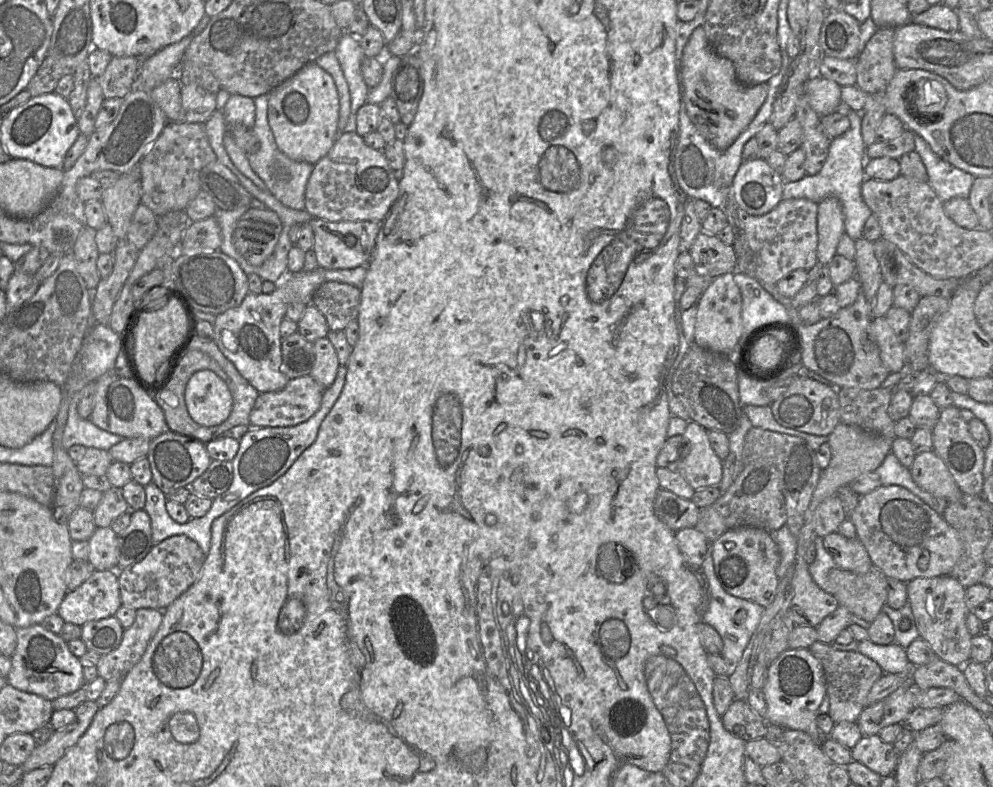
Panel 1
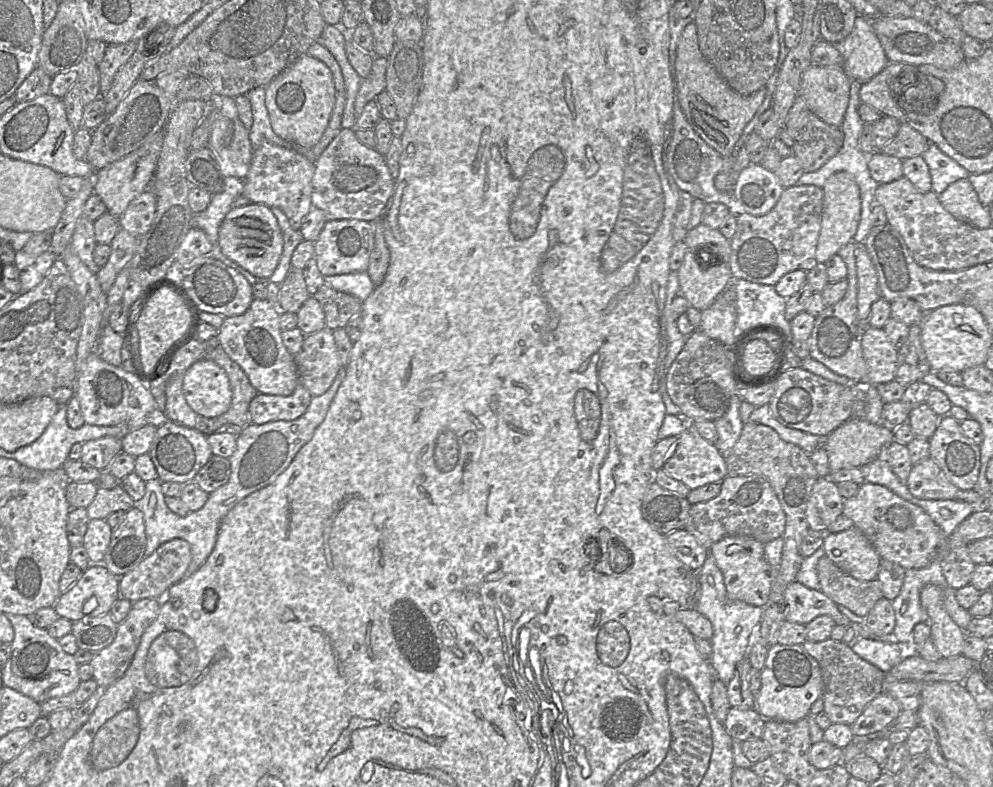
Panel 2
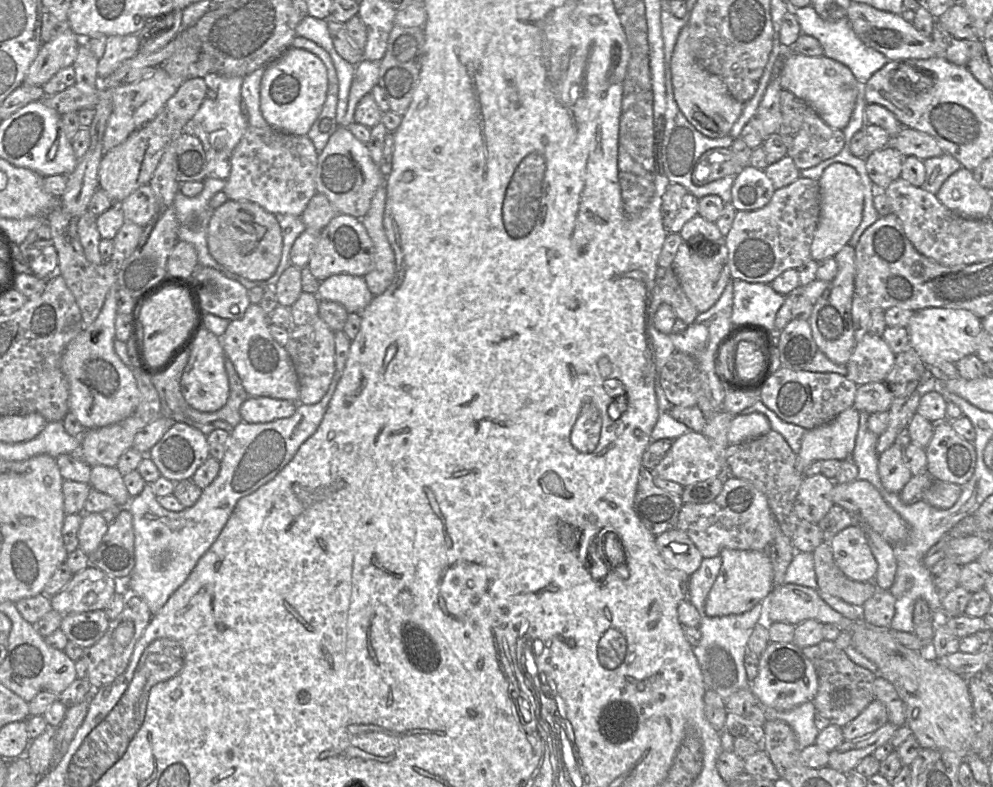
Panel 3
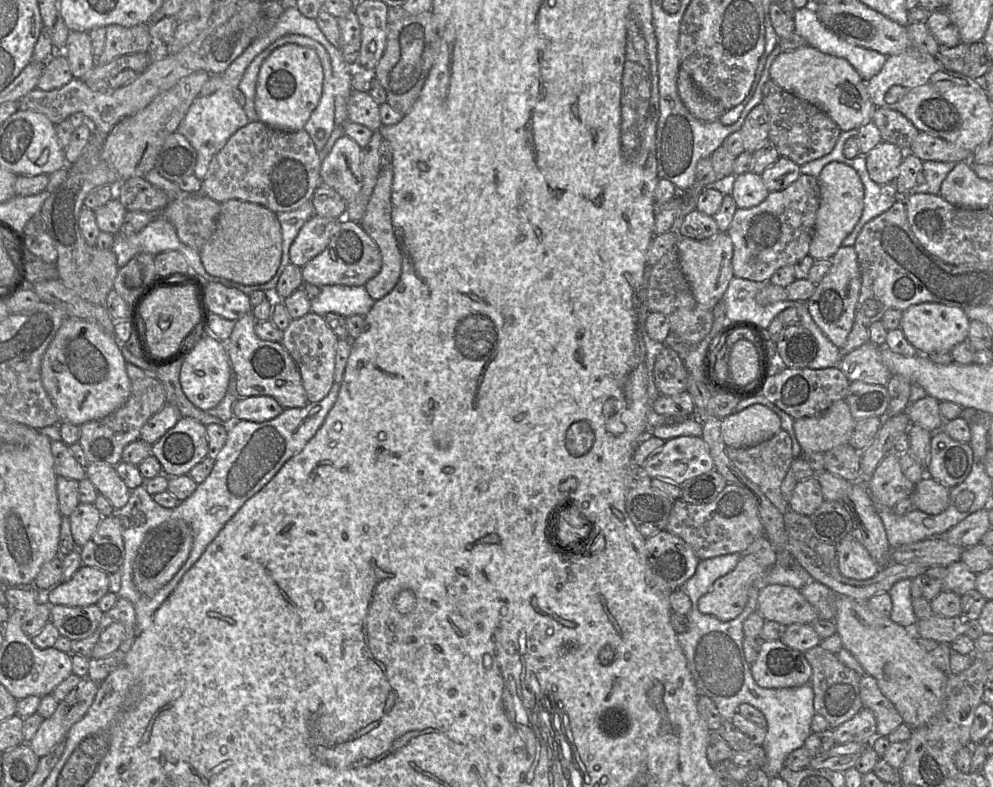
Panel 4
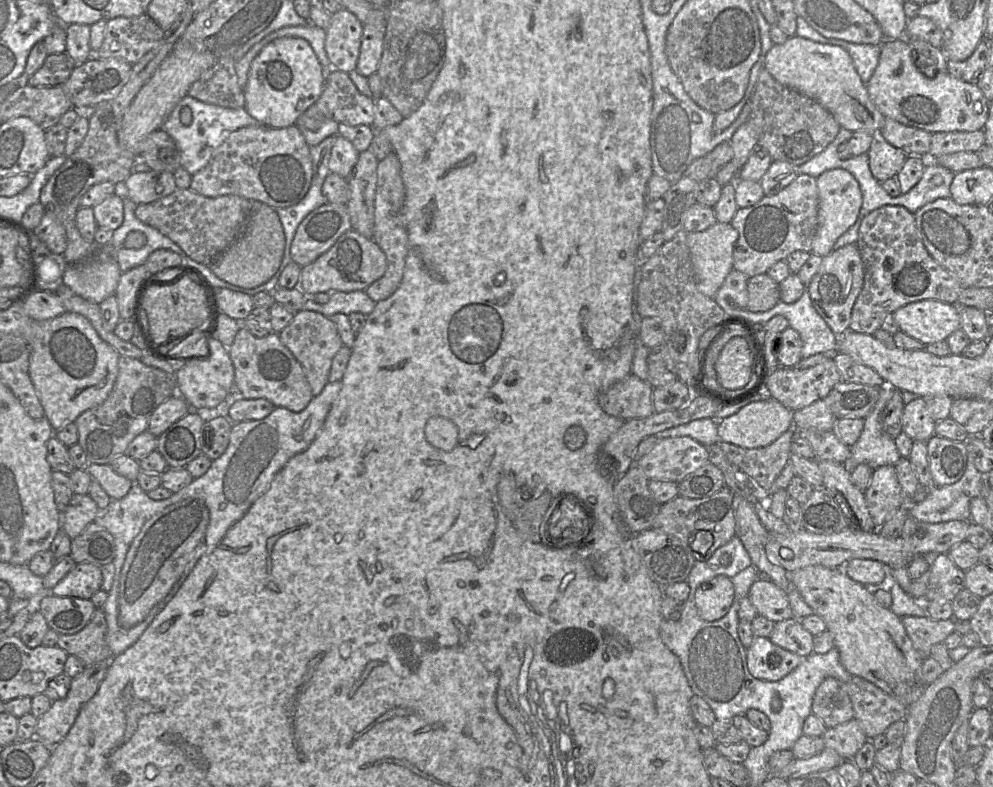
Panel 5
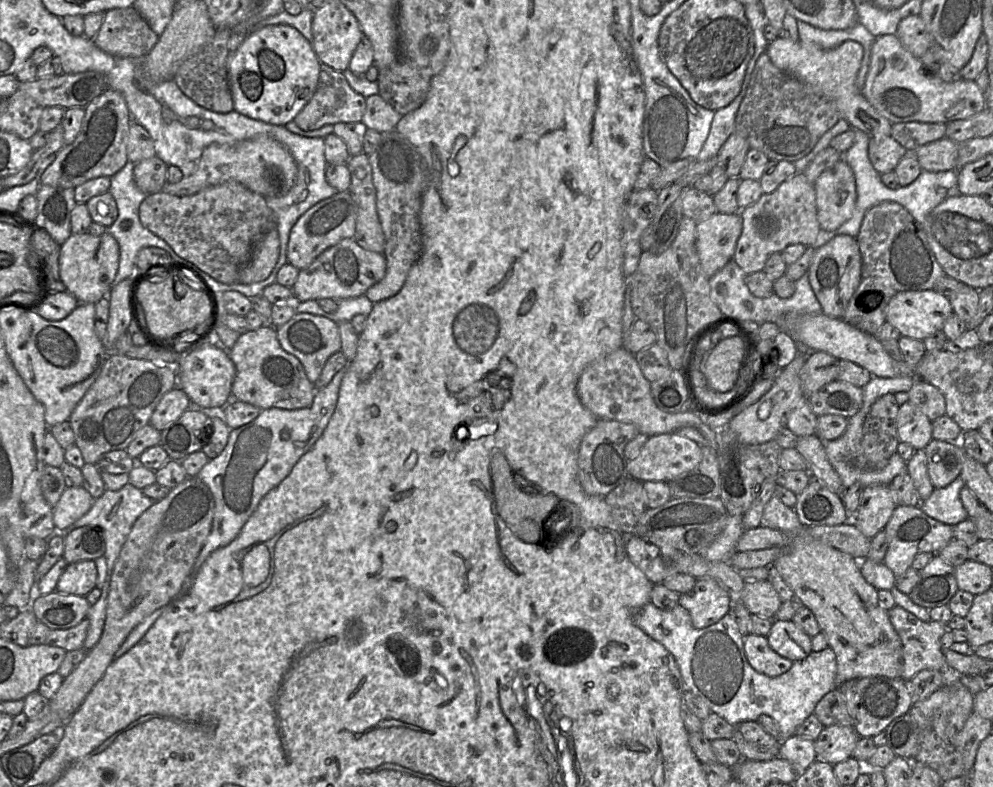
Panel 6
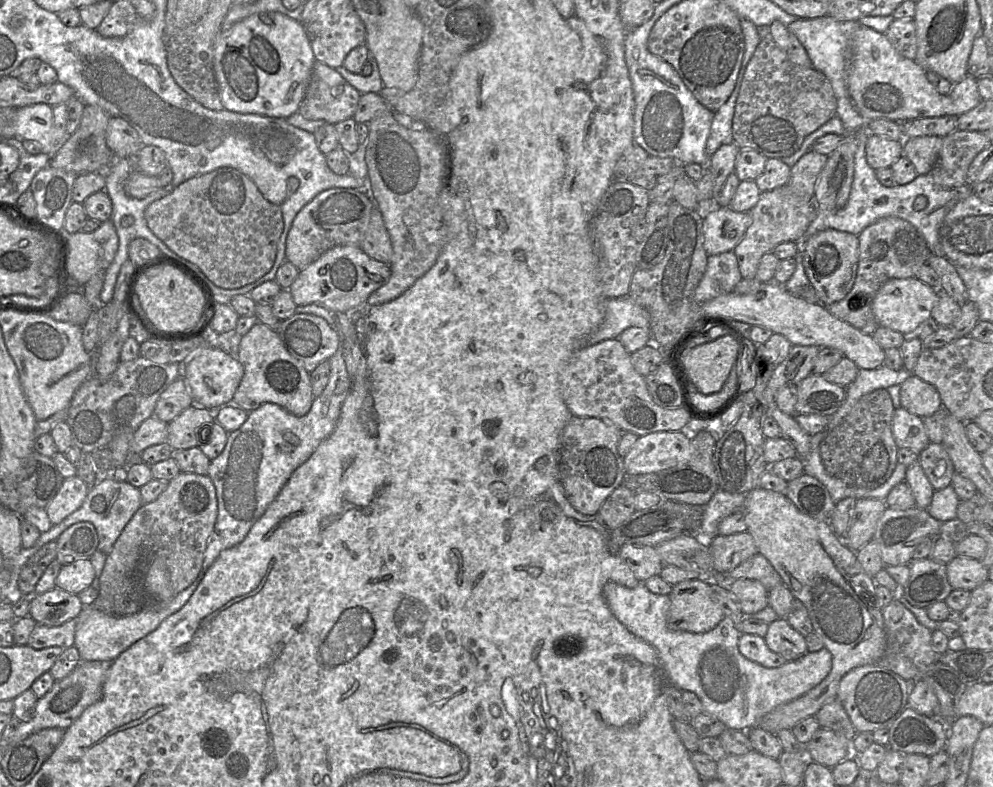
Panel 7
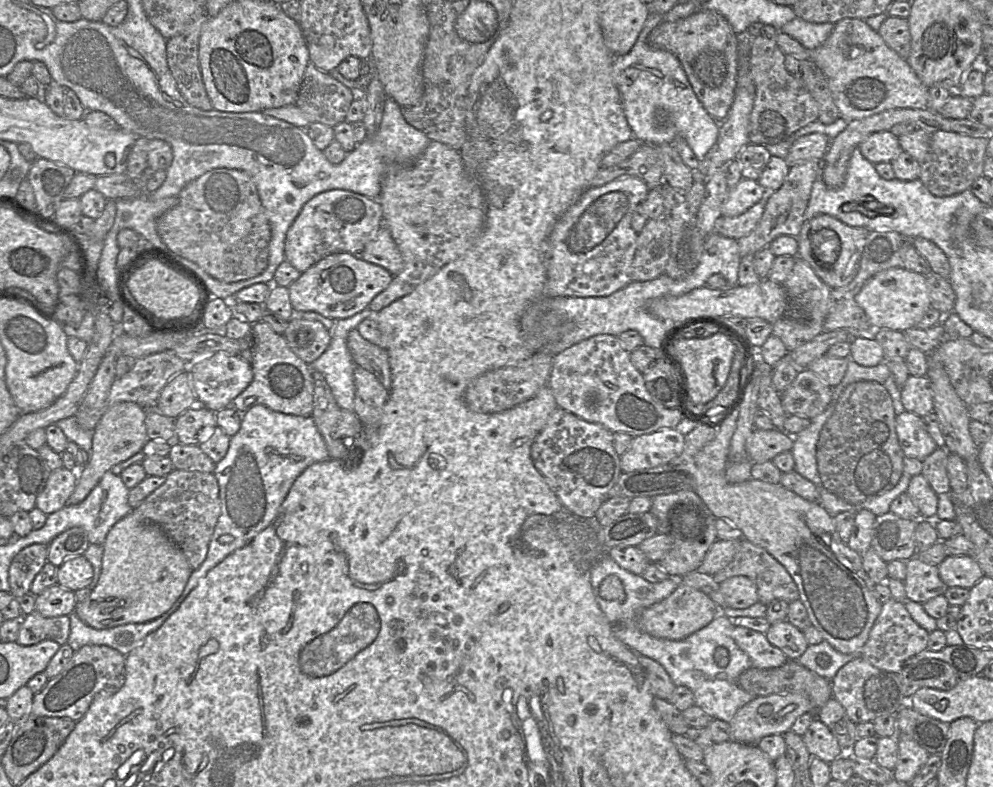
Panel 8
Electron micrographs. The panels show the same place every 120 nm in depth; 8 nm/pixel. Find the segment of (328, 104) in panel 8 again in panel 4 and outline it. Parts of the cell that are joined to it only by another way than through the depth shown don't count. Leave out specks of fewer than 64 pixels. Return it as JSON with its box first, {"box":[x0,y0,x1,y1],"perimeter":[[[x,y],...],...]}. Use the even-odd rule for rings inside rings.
{"box":[347,90,382,131],"perimeter":[[[353,90],[347,104],[347,120],[377,131],[382,126],[379,106],[368,91]]]}

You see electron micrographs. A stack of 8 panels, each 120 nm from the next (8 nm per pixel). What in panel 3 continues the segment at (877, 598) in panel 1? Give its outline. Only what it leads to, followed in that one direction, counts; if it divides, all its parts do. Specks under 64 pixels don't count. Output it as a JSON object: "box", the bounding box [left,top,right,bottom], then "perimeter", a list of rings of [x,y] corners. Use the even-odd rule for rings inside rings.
{"box":[814,541,878,608],"perimeter":[[[823,541],[814,551],[814,568],[818,588],[857,608],[878,589],[874,582],[858,582],[846,577],[836,565],[829,542]]]}

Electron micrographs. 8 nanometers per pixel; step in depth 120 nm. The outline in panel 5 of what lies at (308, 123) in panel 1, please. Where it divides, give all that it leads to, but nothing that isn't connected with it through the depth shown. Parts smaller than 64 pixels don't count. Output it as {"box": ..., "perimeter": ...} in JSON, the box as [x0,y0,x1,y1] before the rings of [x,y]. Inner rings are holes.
{"box":[244,38,325,128],"perimeter":[[[277,38],[264,46],[250,65],[244,90],[244,108],[261,125],[273,128],[293,126],[298,117],[319,98],[325,77],[325,69],[306,40]]]}

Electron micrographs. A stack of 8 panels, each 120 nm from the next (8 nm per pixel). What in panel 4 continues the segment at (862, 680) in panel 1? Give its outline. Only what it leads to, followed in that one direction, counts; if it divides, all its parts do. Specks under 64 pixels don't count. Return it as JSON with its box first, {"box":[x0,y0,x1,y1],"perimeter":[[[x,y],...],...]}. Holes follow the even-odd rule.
{"box":[803,645,863,729],"perimeter":[[[820,645],[808,649],[803,655],[812,668],[810,684],[814,691],[814,710],[827,720],[830,729],[835,729],[853,718],[863,708],[860,698],[861,676],[844,665],[836,654]]]}

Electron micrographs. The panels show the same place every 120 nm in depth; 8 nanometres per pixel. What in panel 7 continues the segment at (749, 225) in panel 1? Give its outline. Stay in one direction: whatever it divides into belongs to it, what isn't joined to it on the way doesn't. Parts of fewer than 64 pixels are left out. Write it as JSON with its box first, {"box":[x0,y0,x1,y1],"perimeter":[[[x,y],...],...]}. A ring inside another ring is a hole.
{"box":[734,184,818,279],"perimeter":[[[787,184],[770,191],[761,192],[757,204],[750,210],[752,223],[734,248],[742,277],[744,279],[754,278],[761,257],[765,253],[773,251],[777,245],[805,239],[805,232],[817,216],[817,212],[818,206],[815,196],[814,199],[802,199]]]}

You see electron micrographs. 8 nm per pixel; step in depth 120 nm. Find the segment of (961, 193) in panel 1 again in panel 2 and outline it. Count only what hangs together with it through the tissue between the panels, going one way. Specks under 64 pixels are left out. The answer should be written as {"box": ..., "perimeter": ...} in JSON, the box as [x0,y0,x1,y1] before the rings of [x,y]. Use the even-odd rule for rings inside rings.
{"box":[921,143,970,195],"perimeter":[[[930,143],[921,156],[929,167],[932,191],[937,195],[940,195],[951,183],[970,176],[966,168],[946,155],[934,143]]]}

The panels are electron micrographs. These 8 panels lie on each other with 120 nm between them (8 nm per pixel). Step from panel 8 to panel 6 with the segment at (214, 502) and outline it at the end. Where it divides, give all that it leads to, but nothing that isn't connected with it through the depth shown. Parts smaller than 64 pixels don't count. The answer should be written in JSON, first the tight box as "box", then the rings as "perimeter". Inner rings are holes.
{"box":[48,477,215,723],"perimeter":[[[187,477],[183,482],[178,484],[176,487],[172,488],[169,493],[162,499],[157,500],[151,507],[144,511],[134,522],[130,533],[128,534],[124,544],[121,547],[120,553],[114,563],[114,567],[111,574],[110,585],[107,594],[106,601],[106,619],[104,624],[104,629],[99,641],[90,650],[86,651],[84,659],[79,663],[79,665],[63,680],[62,685],[55,694],[55,696],[48,701],[49,707],[53,712],[55,712],[63,723],[66,723],[80,707],[84,699],[91,692],[94,686],[100,681],[100,679],[105,674],[109,665],[113,662],[114,654],[118,648],[122,645],[128,634],[140,624],[147,616],[152,614],[155,610],[168,605],[171,603],[178,595],[184,579],[190,574],[192,567],[196,561],[196,558],[201,551],[202,546],[211,530],[212,520],[214,516],[215,502],[213,495],[209,487],[202,482],[198,477]]]}

